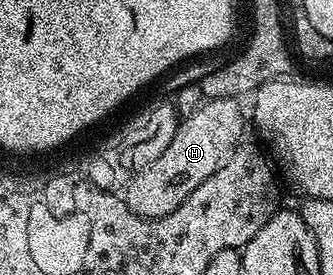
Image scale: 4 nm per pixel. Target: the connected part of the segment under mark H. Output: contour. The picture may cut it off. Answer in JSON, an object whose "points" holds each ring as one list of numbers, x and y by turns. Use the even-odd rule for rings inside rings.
{"points":[[211,98,203,101,192,116,179,121,172,144,168,144,168,148,148,164,148,168,133,174,124,187,124,197,133,214,142,218,168,216,168,212,180,208,180,204,184,204,184,200,188,200,188,196,196,192,208,176,221,168,243,141,242,110,238,106,241,105,237,98]]}

